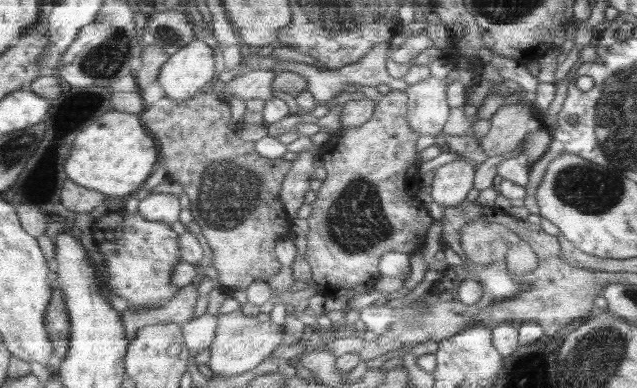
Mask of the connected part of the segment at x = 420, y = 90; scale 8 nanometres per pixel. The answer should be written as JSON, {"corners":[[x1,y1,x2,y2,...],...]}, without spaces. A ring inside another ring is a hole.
{"corners":[[440,57,429,65,431,77,408,86,407,124,420,136,437,136,447,122,450,107,447,105,445,77,453,68,448,59]]}

